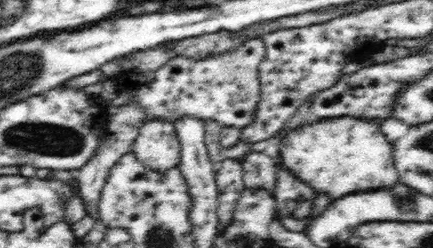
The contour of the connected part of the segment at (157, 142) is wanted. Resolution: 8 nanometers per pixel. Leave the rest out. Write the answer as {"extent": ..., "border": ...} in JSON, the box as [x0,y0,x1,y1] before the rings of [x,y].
{"extent":[131,118,179,172],"border":[[[162,118],[149,120],[141,126],[131,152],[149,170],[164,172],[179,166],[175,127]]]}

